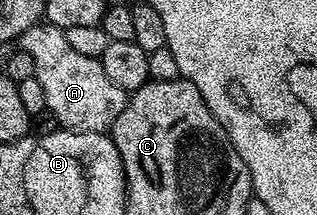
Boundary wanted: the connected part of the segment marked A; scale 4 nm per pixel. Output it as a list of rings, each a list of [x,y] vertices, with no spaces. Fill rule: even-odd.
[[[48,23],[32,25],[19,39],[19,47],[35,59],[33,75],[39,79],[39,83],[43,87],[43,96],[47,99],[45,108],[55,115],[62,130],[75,133],[105,133],[112,130],[115,119],[119,119],[119,111],[123,111],[127,94],[119,87],[115,87],[115,83],[111,83],[107,71],[103,71],[98,58],[88,57],[81,54],[80,51],[74,51],[71,43],[67,43],[65,30],[56,29],[55,26]]]

